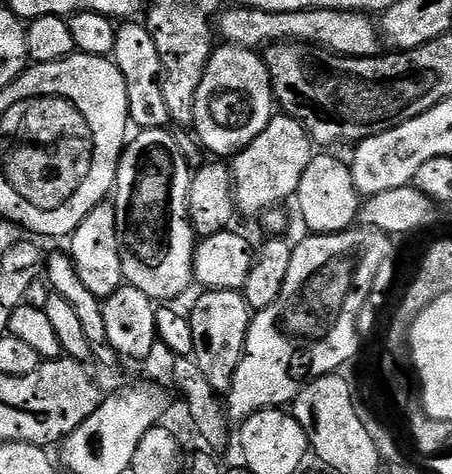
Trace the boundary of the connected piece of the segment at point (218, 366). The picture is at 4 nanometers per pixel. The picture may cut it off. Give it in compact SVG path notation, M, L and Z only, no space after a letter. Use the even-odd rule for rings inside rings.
M212 289L200 294L191 313L189 312L195 349L193 356L205 379L209 379L209 387L213 387L220 395L226 395L231 389L231 380L243 358L253 310L242 292L234 289Z

